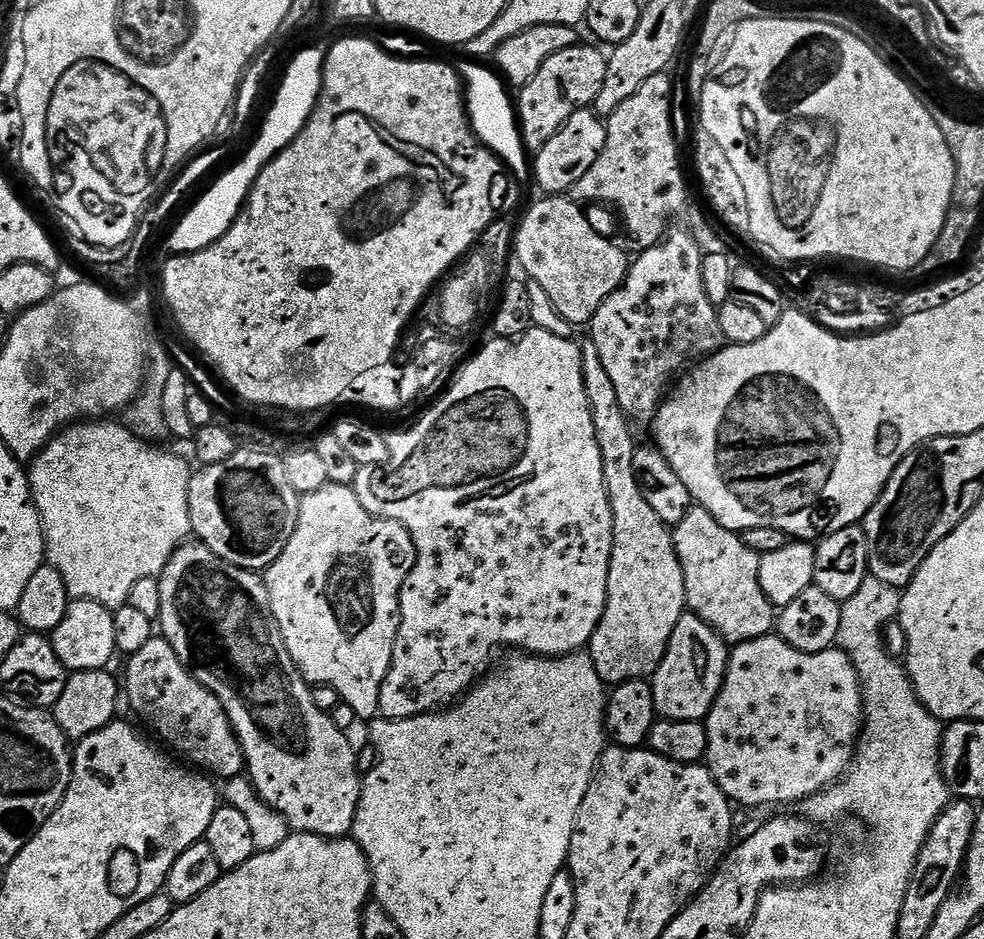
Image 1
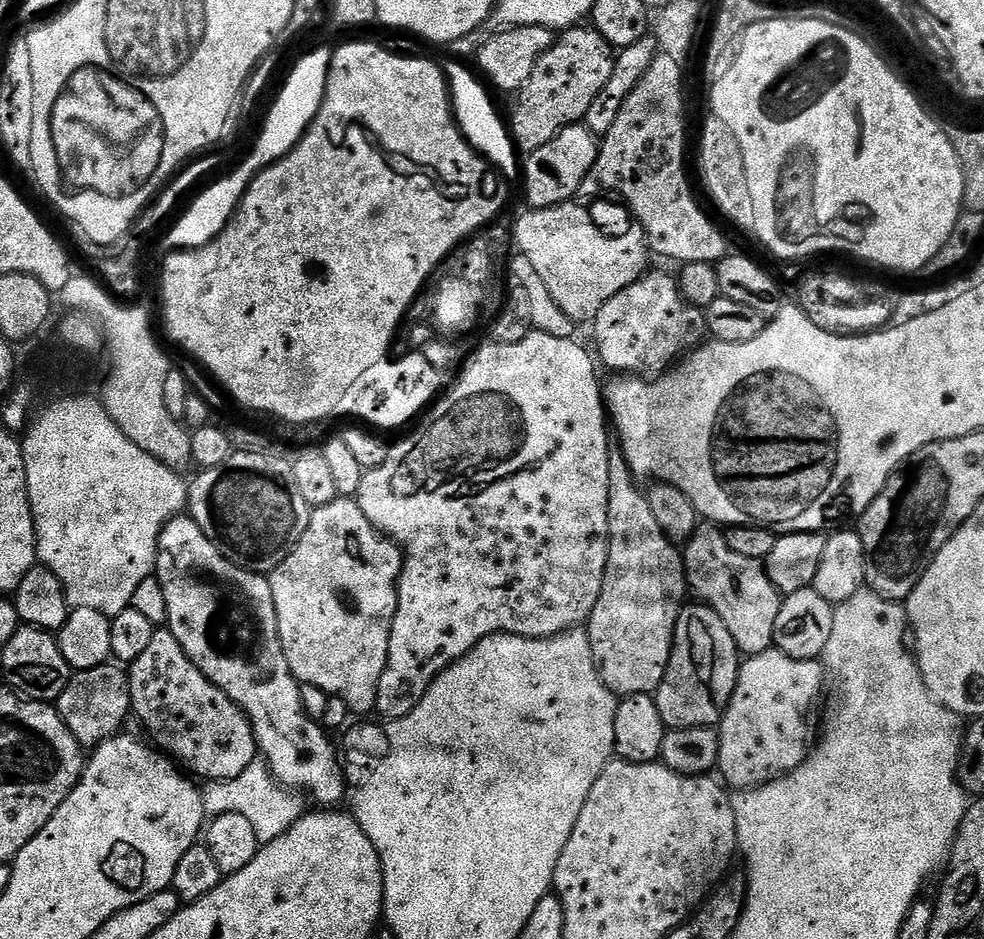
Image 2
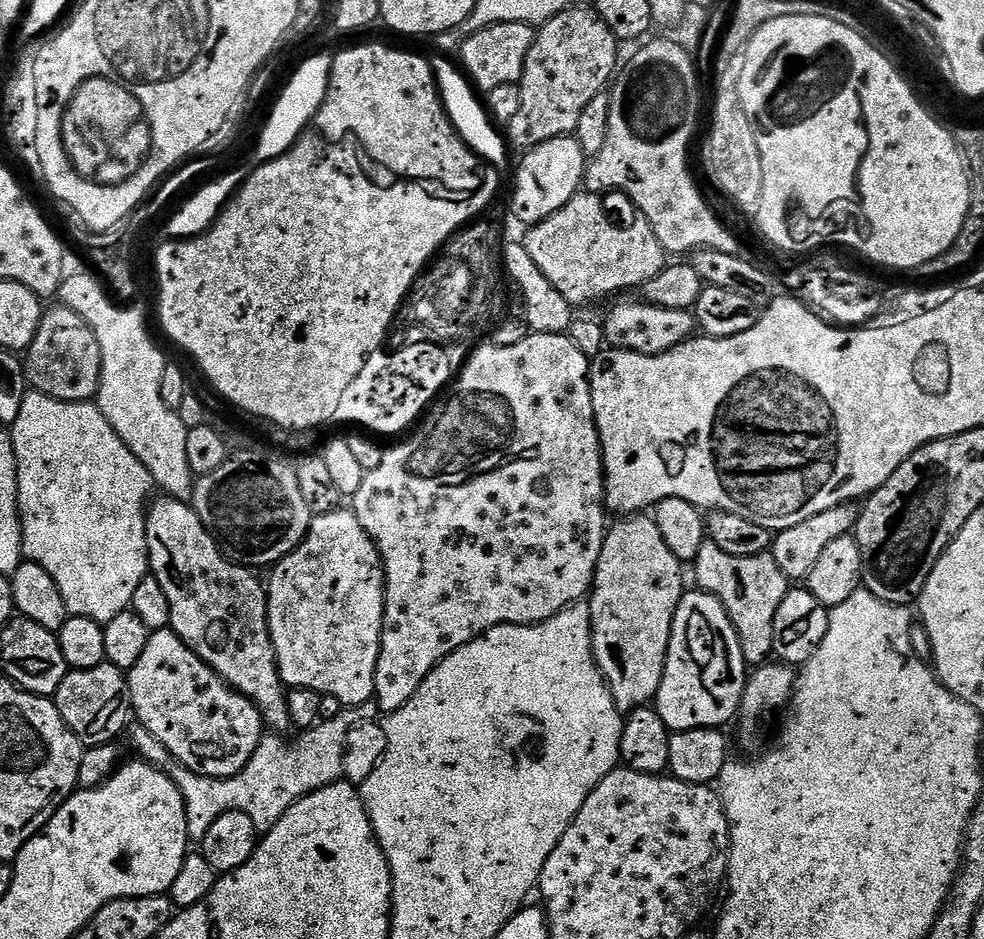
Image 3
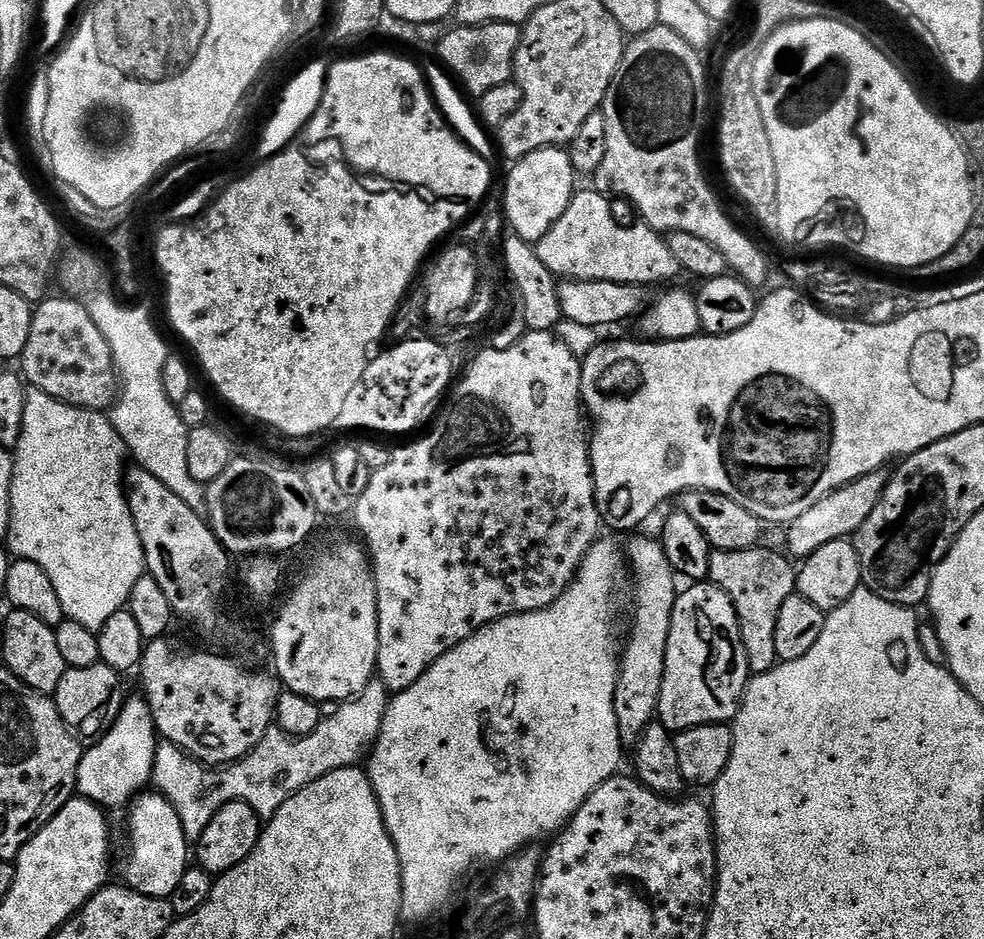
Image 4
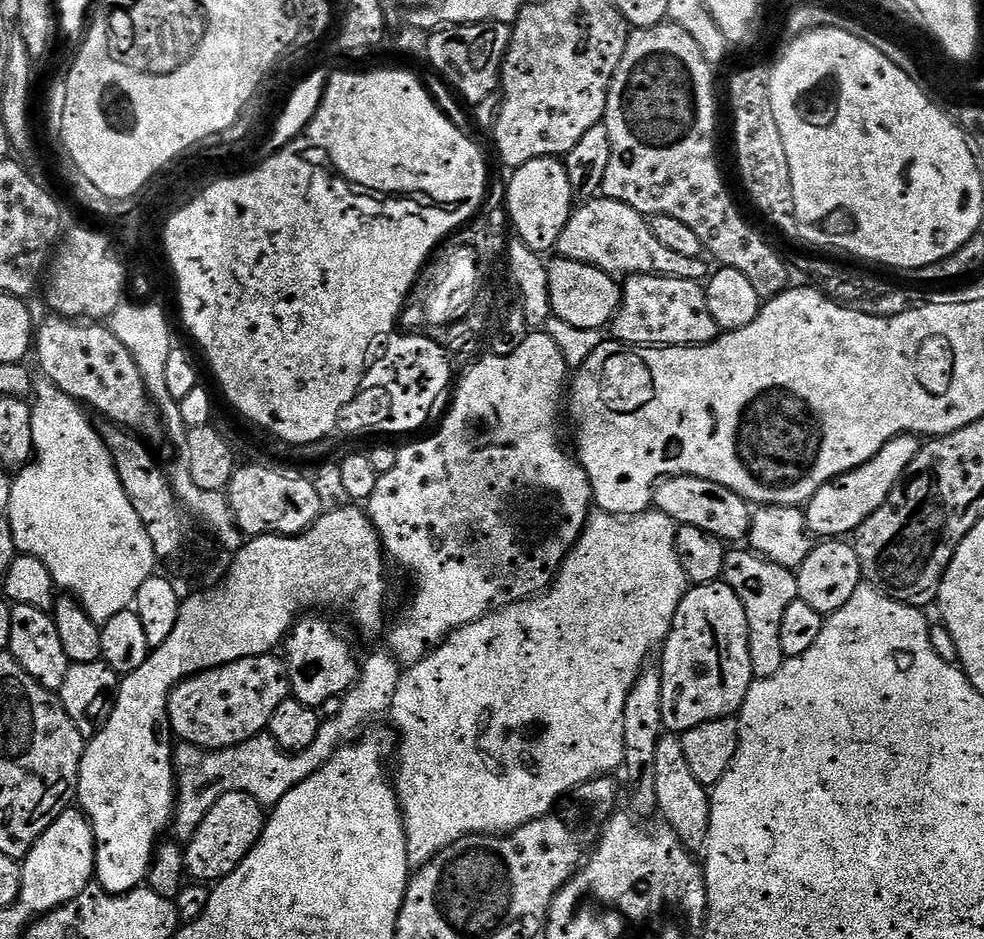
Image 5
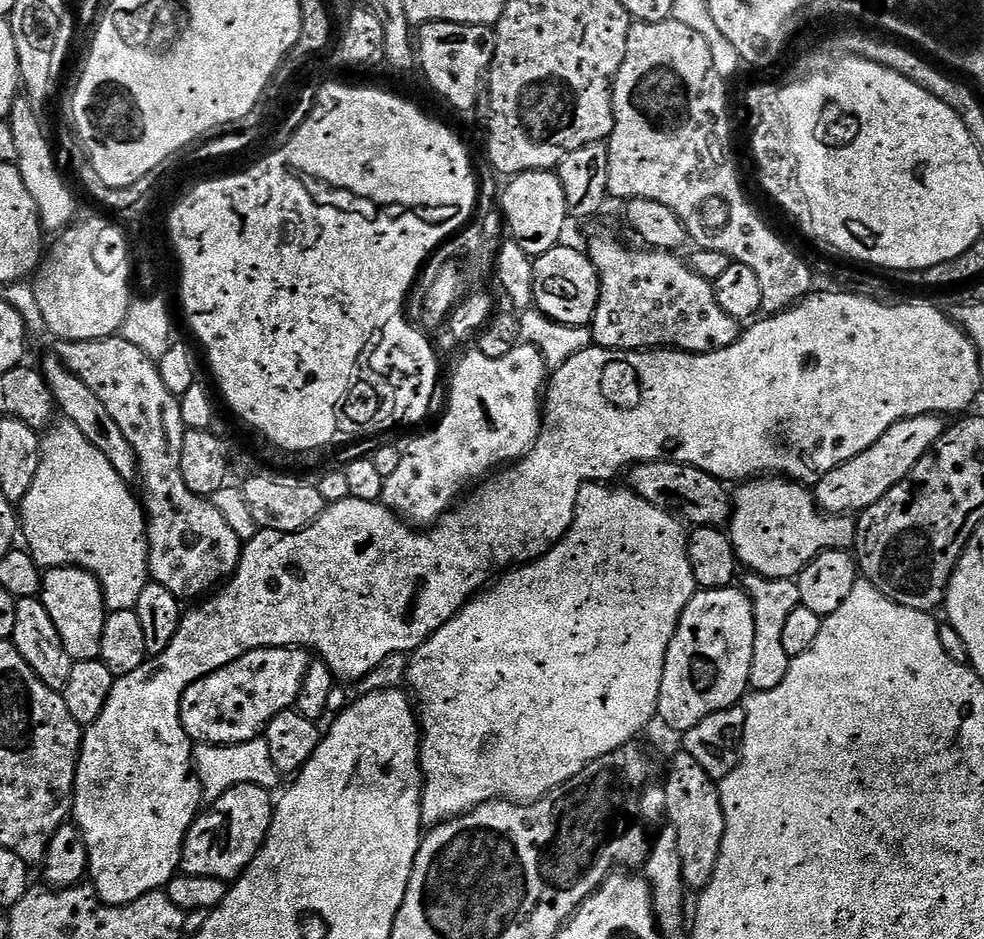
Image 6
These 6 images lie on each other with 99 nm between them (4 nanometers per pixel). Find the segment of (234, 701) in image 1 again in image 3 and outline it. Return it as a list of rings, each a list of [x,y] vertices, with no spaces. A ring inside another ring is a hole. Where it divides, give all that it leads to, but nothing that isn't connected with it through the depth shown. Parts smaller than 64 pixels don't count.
[[[166,495],[159,499],[153,499],[146,509],[148,567],[151,575],[162,582],[162,590],[166,590],[172,631],[260,711],[273,733],[287,733],[288,697],[268,629],[265,585],[253,569],[235,564],[220,551],[191,503]]]

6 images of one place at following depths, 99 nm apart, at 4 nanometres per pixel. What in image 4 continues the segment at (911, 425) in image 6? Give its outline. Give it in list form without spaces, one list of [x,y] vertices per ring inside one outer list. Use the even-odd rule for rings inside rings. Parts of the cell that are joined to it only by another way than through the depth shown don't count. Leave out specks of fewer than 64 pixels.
[[[884,470],[866,474],[846,486],[842,486],[837,492],[831,492],[829,496],[822,498],[822,502],[818,502],[818,506],[810,506],[810,510],[806,510],[806,514],[794,518],[786,528],[786,532],[788,532],[787,555],[792,558],[803,558],[814,554],[814,550],[826,546],[826,542],[855,537],[862,522],[866,522],[866,518],[870,518],[870,514],[874,514],[884,493],[884,487],[888,485],[888,477],[889,473]]]

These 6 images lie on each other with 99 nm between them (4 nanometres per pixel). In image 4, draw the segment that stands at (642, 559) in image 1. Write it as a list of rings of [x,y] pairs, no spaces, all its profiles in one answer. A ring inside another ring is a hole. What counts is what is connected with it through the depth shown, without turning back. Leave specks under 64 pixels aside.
[[[640,536],[629,548],[626,548],[626,560],[630,565],[630,576],[636,579],[636,593],[632,600],[632,629],[628,632],[628,645],[625,643],[620,657],[620,677],[614,694],[614,714],[618,718],[618,734],[621,745],[625,749],[635,749],[644,737],[644,731],[657,719],[660,710],[662,682],[666,674],[666,646],[670,638],[670,622],[672,611],[678,595],[677,577],[674,575],[670,562],[664,553],[659,539]]]

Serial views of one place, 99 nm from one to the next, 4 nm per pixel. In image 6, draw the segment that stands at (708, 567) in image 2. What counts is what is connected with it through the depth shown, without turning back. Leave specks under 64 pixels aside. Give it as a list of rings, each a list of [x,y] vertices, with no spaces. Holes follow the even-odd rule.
[[[755,574],[745,575],[742,590],[752,600],[754,610],[754,658],[750,661],[750,688],[753,693],[763,694],[766,690],[774,690],[786,678],[786,670],[790,670],[792,656],[786,654],[782,642],[786,621],[790,613],[800,607],[800,595],[795,579],[766,578]]]

